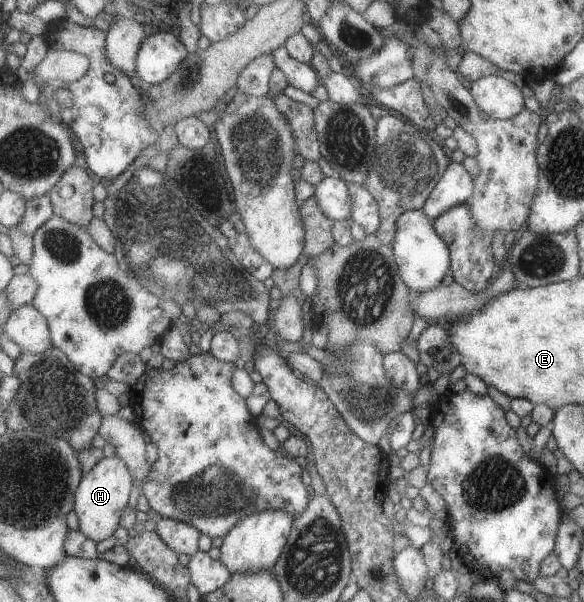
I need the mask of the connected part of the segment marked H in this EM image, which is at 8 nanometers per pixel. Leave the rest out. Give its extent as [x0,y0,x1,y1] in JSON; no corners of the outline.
[75,454,135,543]

